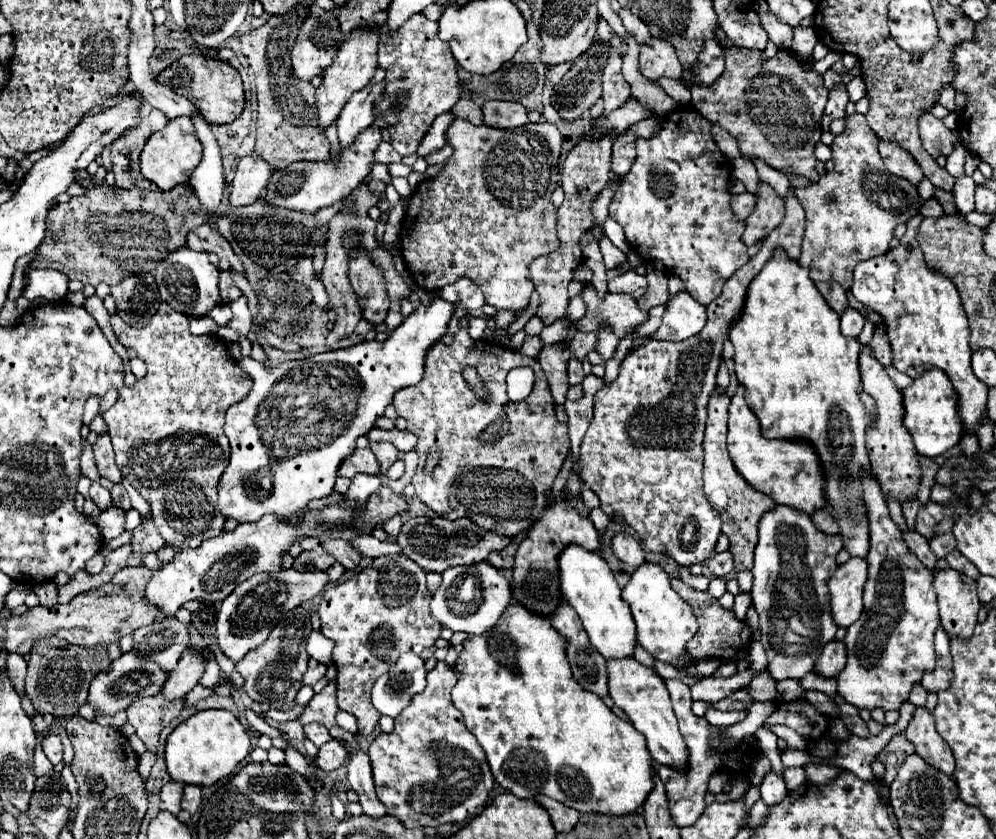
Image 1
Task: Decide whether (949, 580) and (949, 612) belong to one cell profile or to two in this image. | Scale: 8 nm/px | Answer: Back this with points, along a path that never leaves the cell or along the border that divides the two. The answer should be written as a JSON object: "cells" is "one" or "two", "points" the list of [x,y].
{"cells":"one","points":[[950,610]]}

